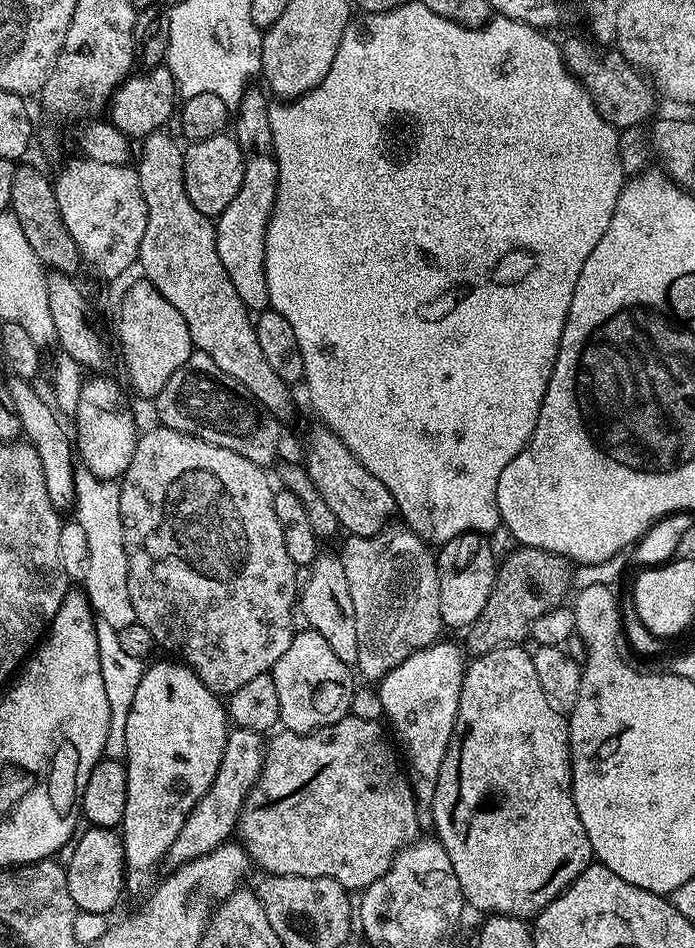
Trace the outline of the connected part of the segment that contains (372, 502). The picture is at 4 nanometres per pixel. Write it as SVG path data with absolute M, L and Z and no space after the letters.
M316 426L309 434L308 453L304 460L318 494L322 494L322 502L330 506L334 518L338 518L341 529L348 536L373 536L389 527L391 520L388 519L397 515L390 490L386 490L386 486L382 486L382 482L374 478L374 474L366 470L354 454L350 454L348 447L329 428Z

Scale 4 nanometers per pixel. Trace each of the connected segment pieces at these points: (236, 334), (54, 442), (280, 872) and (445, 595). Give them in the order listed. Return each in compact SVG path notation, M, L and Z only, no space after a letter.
M167 131L151 132L143 137L138 148L138 160L135 165L136 173L142 186L142 198L146 198L148 213L146 214L146 234L142 234L140 243L140 258L138 268L141 268L143 279L150 281L186 318L186 326L190 330L190 338L193 345L199 351L205 352L210 358L214 358L214 366L219 366L223 372L230 374L250 394L257 396L270 410L277 420L284 422L292 412L293 389L283 380L278 378L278 373L266 362L266 354L262 354L262 346L258 346L258 334L253 317L248 307L238 298L238 290L234 290L234 282L230 282L230 274L226 274L226 266L222 266L222 258L218 258L218 246L216 245L215 223L198 210L194 210L194 202L190 202L190 194L186 194L186 182L184 181L184 148L181 141L175 135L167 136Z
M8 372L2 382L10 390L10 398L14 401L14 410L20 416L20 431L26 437L27 443L35 448L38 462L42 462L42 478L46 478L46 494L50 494L50 502L57 510L71 509L76 503L76 487L74 478L78 467L74 455L74 444L64 433L61 417L47 399L44 400L35 392L33 381L18 378L18 374Z
M351 714L344 716L330 726L319 728L313 732L301 734L287 730L277 731L271 737L273 740L269 739L267 741L264 765L260 771L260 777L257 778L256 785L250 790L248 797L245 798L244 805L240 811L238 836L244 848L247 849L251 861L255 865L257 863L260 867L265 868L265 873L274 876L334 878L334 882L338 882L349 890L363 890L370 887L374 882L378 882L378 878L382 878L382 874L386 874L386 870L390 870L390 866L398 853L408 847L413 840L417 839L419 832L416 831L419 830L420 819L422 819L422 813L416 808L415 795L412 793L411 783L408 780L405 769L402 767L397 753L392 753L392 748L388 745L384 732L386 734L386 728L380 720L367 720Z
M467 532L458 538L450 538L445 544L439 545L436 557L436 573L440 587L440 622L441 625L467 630L482 614L486 607L486 598L490 598L490 590L496 581L498 556L492 553L492 544L487 535L478 532Z

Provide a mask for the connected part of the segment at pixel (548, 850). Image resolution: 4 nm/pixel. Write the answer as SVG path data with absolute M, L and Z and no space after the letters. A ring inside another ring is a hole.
M506 644L502 648L491 648L489 652L483 652L481 656L475 657L465 667L457 718L453 724L449 748L445 752L445 757L442 758L430 818L432 818L433 826L436 827L435 839L439 840L446 854L450 854L450 866L454 866L454 874L458 874L458 886L462 886L462 894L471 907L473 904L478 911L484 912L483 914L532 918L547 904L557 900L575 882L578 874L582 874L582 870L593 863L594 857L590 838L586 838L582 818L578 818L578 810L574 806L572 797L572 754L568 750L568 722L565 713L553 710L546 694L542 694L538 674L534 674L532 652L526 649L527 647L519 644Z

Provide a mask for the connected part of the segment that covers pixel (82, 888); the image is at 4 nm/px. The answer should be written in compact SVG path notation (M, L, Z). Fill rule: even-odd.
M88 826L85 827L85 829L84 833L81 831L79 835L75 837L74 843L71 845L71 848L73 847L72 857L66 860L70 898L74 898L74 902L79 911L105 915L110 913L109 911L111 908L119 902L120 890L124 886L124 876L126 877L126 869L124 866L124 842L119 831L95 826Z

